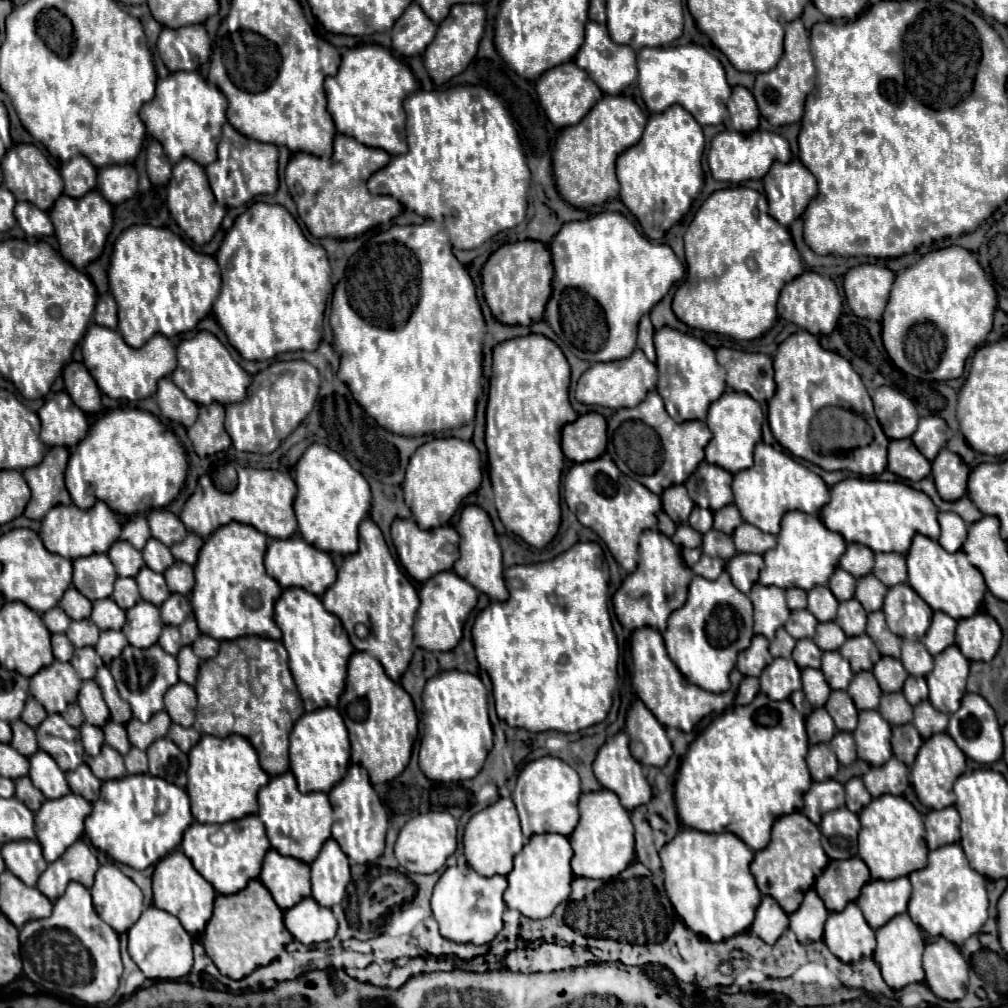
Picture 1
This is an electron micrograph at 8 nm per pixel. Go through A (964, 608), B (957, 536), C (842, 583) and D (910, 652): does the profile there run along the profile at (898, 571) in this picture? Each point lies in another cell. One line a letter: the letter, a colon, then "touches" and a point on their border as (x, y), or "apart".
A: touches (906, 568)
B: apart
C: apart
D: apart

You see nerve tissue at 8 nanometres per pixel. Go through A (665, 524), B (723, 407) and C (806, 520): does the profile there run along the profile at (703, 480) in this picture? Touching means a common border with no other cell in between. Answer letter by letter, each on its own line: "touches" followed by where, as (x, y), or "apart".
A: apart
B: touches (719, 467)
C: apart

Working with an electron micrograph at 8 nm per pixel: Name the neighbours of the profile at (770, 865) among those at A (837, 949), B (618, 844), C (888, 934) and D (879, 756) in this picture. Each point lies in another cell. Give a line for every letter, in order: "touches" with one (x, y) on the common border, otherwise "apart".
A: apart
B: apart
C: apart
D: apart

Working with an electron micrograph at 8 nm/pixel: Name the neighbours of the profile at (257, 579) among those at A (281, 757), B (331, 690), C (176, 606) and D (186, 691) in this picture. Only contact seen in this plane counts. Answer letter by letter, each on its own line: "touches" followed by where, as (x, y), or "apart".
A: touches (251, 635)
B: touches (274, 617)
C: touches (191, 605)
D: apart

